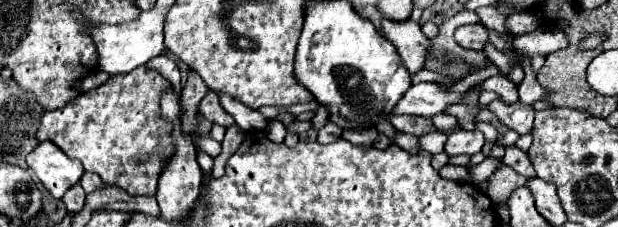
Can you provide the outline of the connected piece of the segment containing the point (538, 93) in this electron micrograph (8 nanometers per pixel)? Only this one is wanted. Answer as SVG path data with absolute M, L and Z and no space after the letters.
M518 54L520 56L520 60L522 60L522 66L524 66L524 80L522 80L522 84L520 84L520 88L518 88L518 94L520 94L520 102L522 104L534 104L534 102L538 102L538 100L544 100L544 96L548 94L548 90L544 88L544 86L540 86L538 84L538 80L534 78L534 74L532 74L532 70L530 70L530 62L522 56L522 54Z

